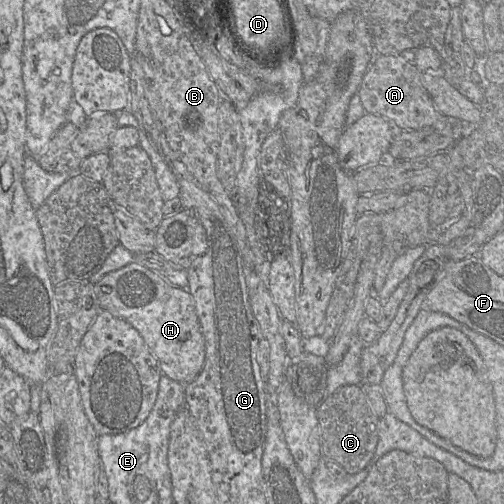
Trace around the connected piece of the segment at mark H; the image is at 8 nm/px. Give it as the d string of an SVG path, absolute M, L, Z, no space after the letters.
M131 263L105 275L95 286L101 310L136 329L158 361L161 372L183 385L194 381L205 360L205 344L194 299L187 288L169 284L152 270Z

